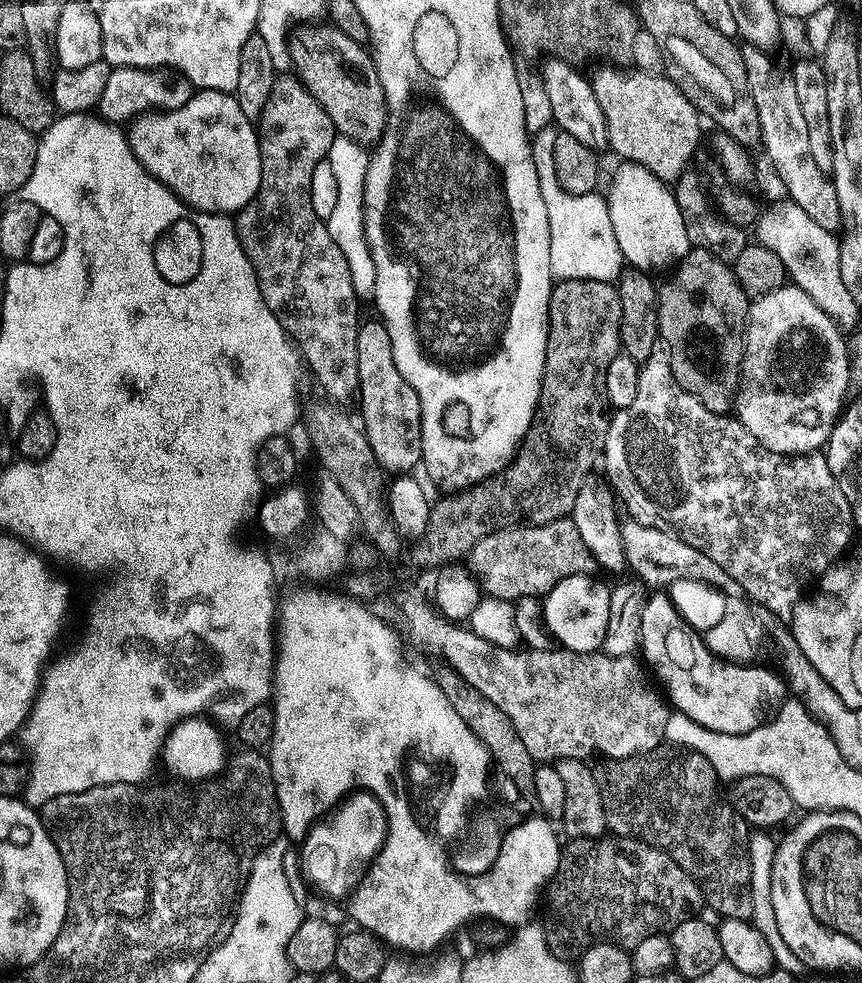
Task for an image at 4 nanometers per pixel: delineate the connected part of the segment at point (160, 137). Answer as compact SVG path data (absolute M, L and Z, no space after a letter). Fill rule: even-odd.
M200 90L182 107L145 114L131 128L132 155L142 162L143 171L158 178L189 209L238 214L255 201L262 178L260 137L254 121L242 114L235 95Z

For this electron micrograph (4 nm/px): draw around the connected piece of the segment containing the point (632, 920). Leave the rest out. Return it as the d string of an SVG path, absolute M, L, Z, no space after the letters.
M605 834L598 840L568 840L563 845L560 861L558 862L558 870L553 874L552 879L548 881L546 900L547 896L548 917L542 920L544 937L552 953L559 960L567 961L579 958L587 948L595 944L616 944L625 950L634 949L638 946L638 942L646 942L646 938L671 933L672 929L676 928L682 922L693 919L699 913L696 912L699 908L703 909L705 907L704 893L701 892L699 884L697 884L694 877L686 874L686 870L682 870L682 866L678 866L678 862L674 862L674 858L670 858L670 854L666 854L662 849L650 846L641 840L615 834Z

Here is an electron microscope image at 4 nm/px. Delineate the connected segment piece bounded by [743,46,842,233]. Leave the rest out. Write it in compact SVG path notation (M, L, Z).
M756 46L749 47L743 53L748 89L754 98L760 123L759 143L764 144L764 152L772 163L778 179L784 183L787 199L802 206L818 226L827 232L839 233L842 217L838 204L838 194L832 185L831 175L810 154L810 134L806 130L806 118L802 118L802 105L798 102L798 90L794 90L791 75L779 72L772 65L767 51Z

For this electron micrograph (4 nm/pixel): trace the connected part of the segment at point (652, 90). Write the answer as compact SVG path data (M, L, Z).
M604 66L608 68L600 68L596 73L590 76L594 97L597 98L598 105L600 105L602 114L604 115L605 126L607 128L607 147L612 147L617 152L621 161L628 161L630 163L637 163L638 166L644 166L646 170L654 174L663 182L675 182L677 178L685 172L689 167L688 164L692 160L692 155L696 152L696 147L700 144L700 120L702 121L701 113L698 111L695 103L691 104L688 101L688 96L675 84L672 80L667 80L667 75L658 72L642 72L632 66Z

